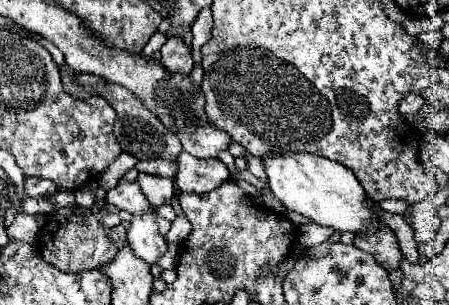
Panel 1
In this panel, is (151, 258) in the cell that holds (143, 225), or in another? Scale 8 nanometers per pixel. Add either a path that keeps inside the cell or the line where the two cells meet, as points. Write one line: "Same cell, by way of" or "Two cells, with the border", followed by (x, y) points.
Same cell, by way of (151, 251)

